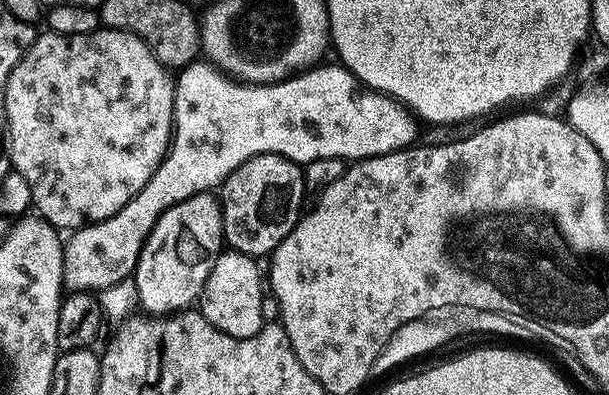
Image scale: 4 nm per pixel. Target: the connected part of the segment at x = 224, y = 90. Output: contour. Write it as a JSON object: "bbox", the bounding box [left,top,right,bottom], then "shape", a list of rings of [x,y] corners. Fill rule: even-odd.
{"bbox":[64,58,419,292],"shape":[[[201,58],[180,69],[176,73],[173,89],[173,139],[169,141],[169,152],[161,159],[161,165],[155,170],[155,174],[151,174],[147,186],[143,186],[143,190],[139,190],[139,194],[131,198],[131,202],[127,202],[123,210],[119,210],[111,218],[76,229],[70,235],[73,237],[64,241],[64,287],[75,292],[87,292],[111,287],[113,283],[132,277],[136,273],[145,239],[151,234],[163,210],[200,192],[220,189],[225,179],[251,158],[275,154],[304,166],[319,158],[356,162],[410,147],[416,141],[413,139],[416,138],[419,127],[413,113],[393,97],[384,96],[374,88],[366,88],[340,63],[332,63],[310,66],[275,84],[242,82],[226,74],[216,64]]]}

